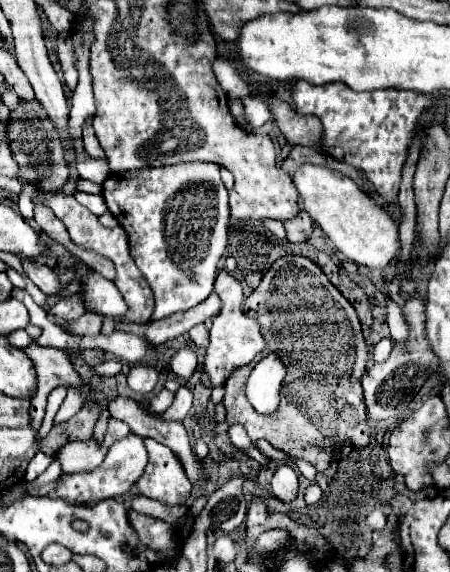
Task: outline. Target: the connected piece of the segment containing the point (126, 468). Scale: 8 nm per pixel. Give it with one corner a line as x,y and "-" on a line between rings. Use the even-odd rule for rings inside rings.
129,433
125,439
117,441
107,457
103,459
103,463
93,469
93,471
83,471
83,473
63,473
59,479
59,485
57,489
53,491
53,497
55,499
63,499
65,503
79,503
79,505
95,505
103,499
115,499
119,495
125,495
135,483
137,479
143,475
145,471
145,465
147,465
147,453
145,453
145,447
143,447
143,437
135,435
135,433

